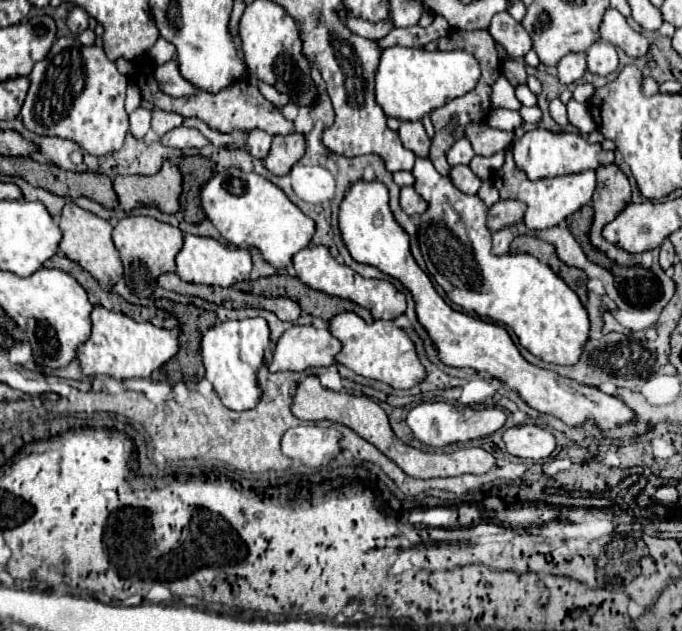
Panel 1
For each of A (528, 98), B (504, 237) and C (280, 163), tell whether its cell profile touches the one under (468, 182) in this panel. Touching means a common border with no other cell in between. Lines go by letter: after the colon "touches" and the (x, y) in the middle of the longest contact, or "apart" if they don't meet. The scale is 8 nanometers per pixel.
A: apart
B: apart
C: apart

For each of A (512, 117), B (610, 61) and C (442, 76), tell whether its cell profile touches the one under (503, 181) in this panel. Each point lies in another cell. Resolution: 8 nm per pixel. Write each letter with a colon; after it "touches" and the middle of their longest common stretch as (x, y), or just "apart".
A: apart
B: apart
C: apart

